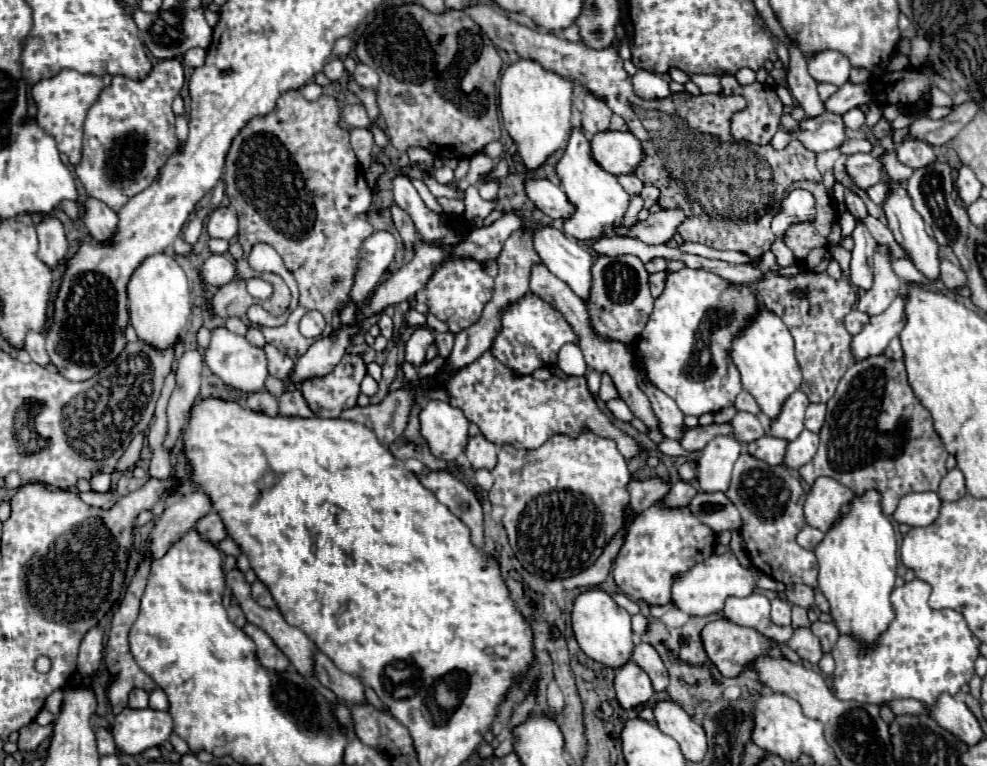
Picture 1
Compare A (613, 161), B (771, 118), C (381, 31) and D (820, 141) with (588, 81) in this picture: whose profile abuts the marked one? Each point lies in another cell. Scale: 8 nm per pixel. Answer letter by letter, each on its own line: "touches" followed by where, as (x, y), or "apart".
A: touches (641, 144)
B: touches (734, 115)
C: touches (482, 29)
D: touches (805, 146)

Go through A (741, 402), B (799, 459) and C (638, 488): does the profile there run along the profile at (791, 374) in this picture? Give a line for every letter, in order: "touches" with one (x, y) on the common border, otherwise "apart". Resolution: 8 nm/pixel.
A: touches (755, 399)
B: apart
C: apart

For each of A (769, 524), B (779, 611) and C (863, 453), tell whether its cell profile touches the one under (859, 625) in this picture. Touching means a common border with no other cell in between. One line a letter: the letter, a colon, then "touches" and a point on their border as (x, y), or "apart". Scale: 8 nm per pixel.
A: touches (818, 566)
B: apart
C: touches (880, 501)

